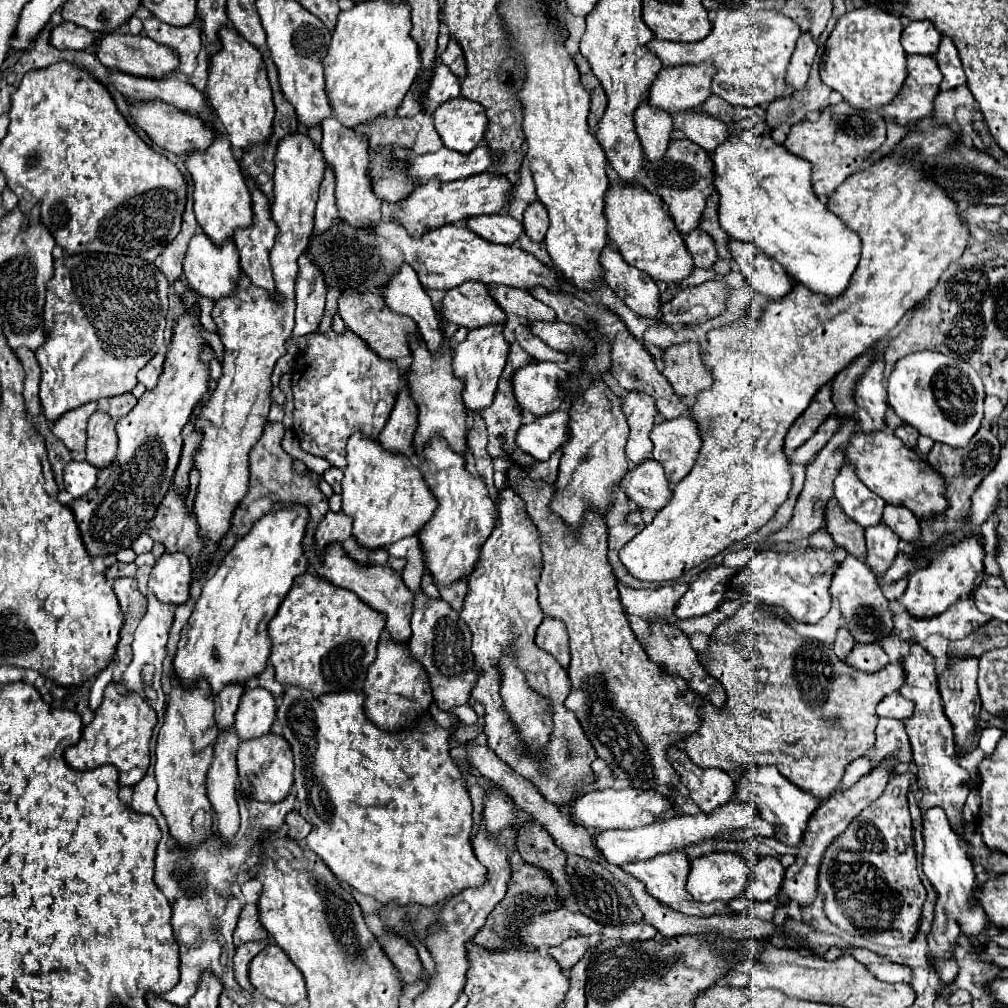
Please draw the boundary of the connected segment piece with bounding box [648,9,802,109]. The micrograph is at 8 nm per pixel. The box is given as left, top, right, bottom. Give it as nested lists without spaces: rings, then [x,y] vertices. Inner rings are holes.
[[[720,9],[706,39],[698,43],[672,43],[652,39],[648,43],[648,49],[654,51],[662,65],[694,65],[702,61],[714,63],[716,75],[712,79],[712,93],[716,93],[730,105],[766,109],[774,99],[784,97],[790,91],[786,83],[786,67],[800,33],[800,27],[792,19],[774,9],[752,11],[752,15],[744,13],[742,9]]]

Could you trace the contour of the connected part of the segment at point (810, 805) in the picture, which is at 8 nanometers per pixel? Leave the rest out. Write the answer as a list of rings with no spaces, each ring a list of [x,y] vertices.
[[[752,765],[752,769],[746,769],[744,775],[732,775],[732,779],[736,781],[736,799],[740,801],[756,801],[762,819],[770,821],[772,825],[776,825],[776,839],[782,841],[784,845],[796,847],[806,823],[810,819],[810,815],[816,811],[816,807],[822,801],[816,801],[816,797],[812,797],[812,793],[798,789],[796,785],[792,785],[786,777],[782,777],[778,773],[778,769],[774,765]]]

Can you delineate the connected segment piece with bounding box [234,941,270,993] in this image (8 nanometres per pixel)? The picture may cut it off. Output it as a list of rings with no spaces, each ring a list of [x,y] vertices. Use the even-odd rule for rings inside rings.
[[[258,941],[258,943],[246,943],[242,947],[236,949],[234,955],[234,977],[238,981],[238,985],[246,991],[246,993],[254,993],[254,987],[248,981],[248,965],[250,961],[264,949],[264,945],[268,945],[270,941]]]

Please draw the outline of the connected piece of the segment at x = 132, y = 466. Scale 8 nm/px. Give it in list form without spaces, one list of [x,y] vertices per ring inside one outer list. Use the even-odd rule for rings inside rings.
[[[186,311],[178,317],[158,385],[146,391],[128,415],[118,419],[116,433],[120,447],[116,461],[108,469],[98,471],[98,483],[92,493],[68,503],[90,557],[106,557],[122,547],[132,547],[148,529],[148,523],[172,485],[172,475],[182,455],[180,431],[188,423],[194,405],[208,391],[210,379],[208,367],[198,359],[200,347],[206,345],[200,337],[198,315],[200,311]]]

